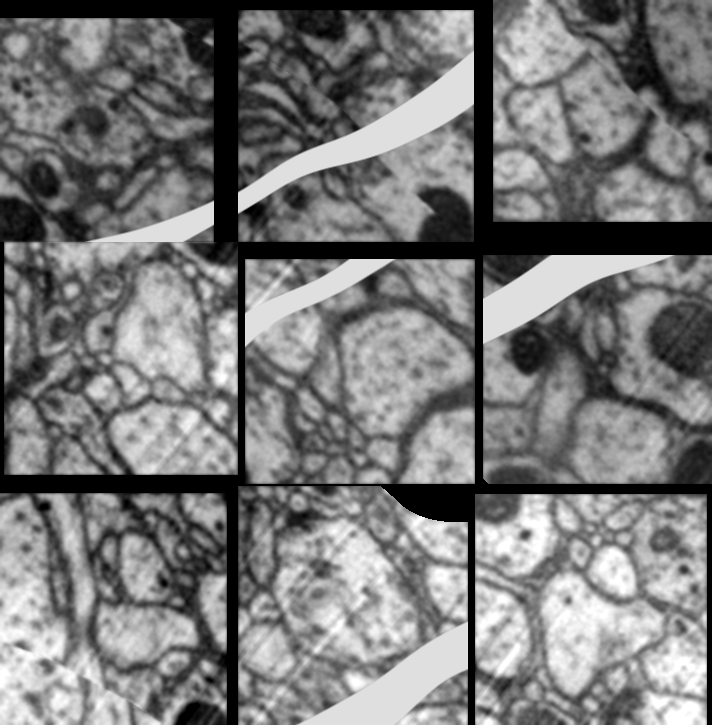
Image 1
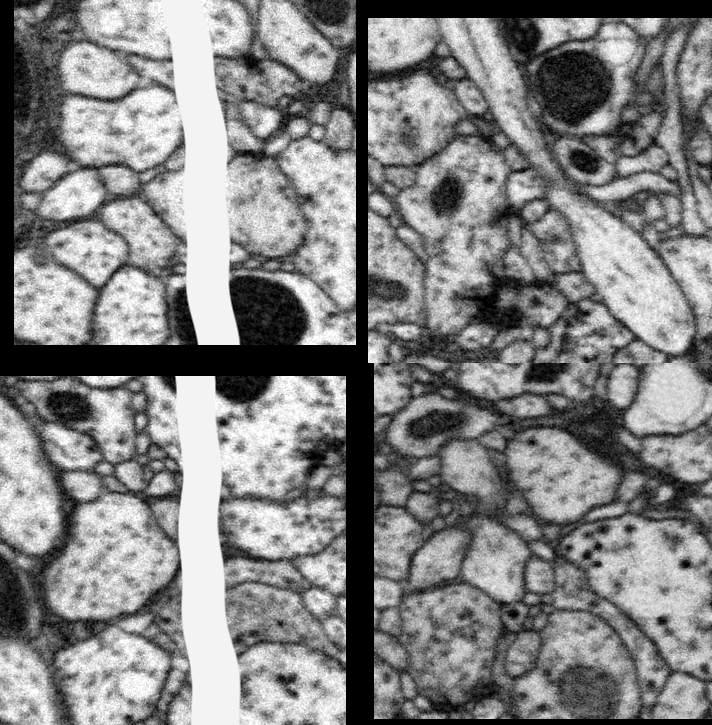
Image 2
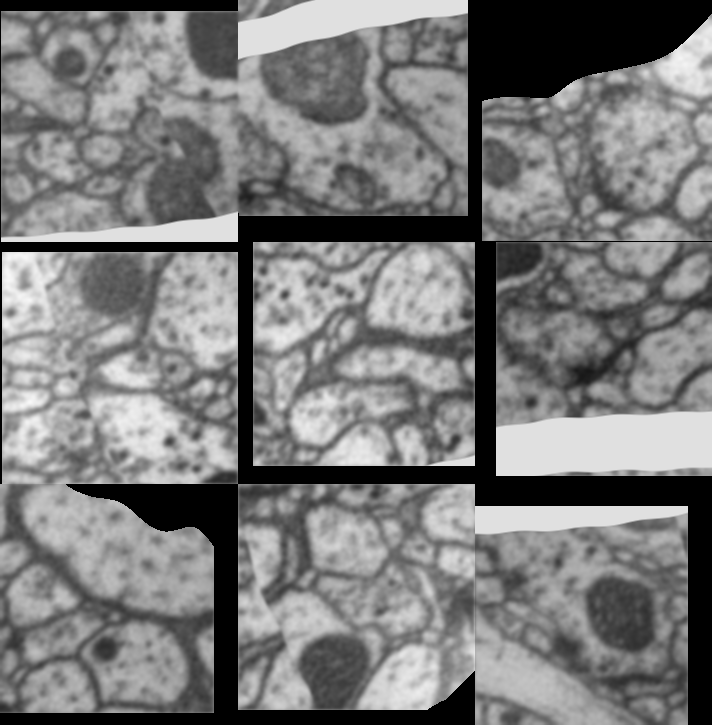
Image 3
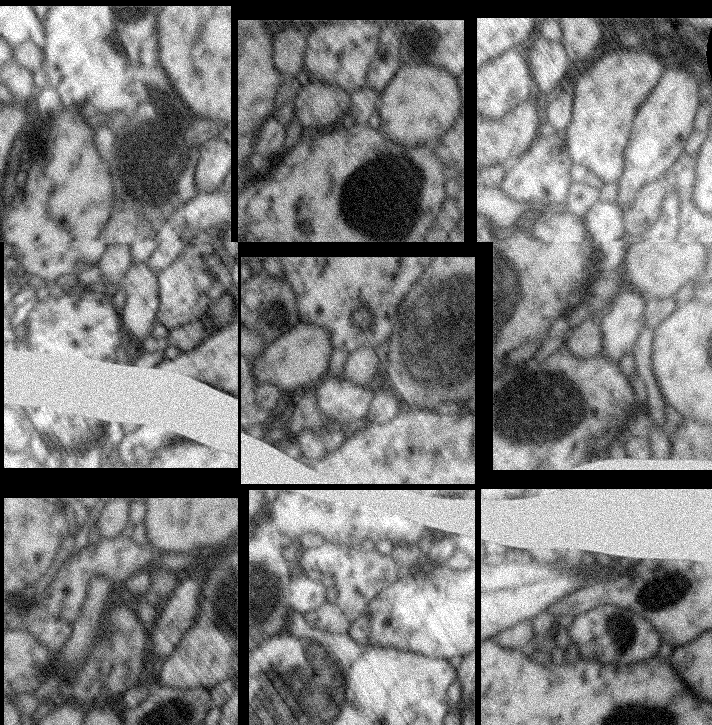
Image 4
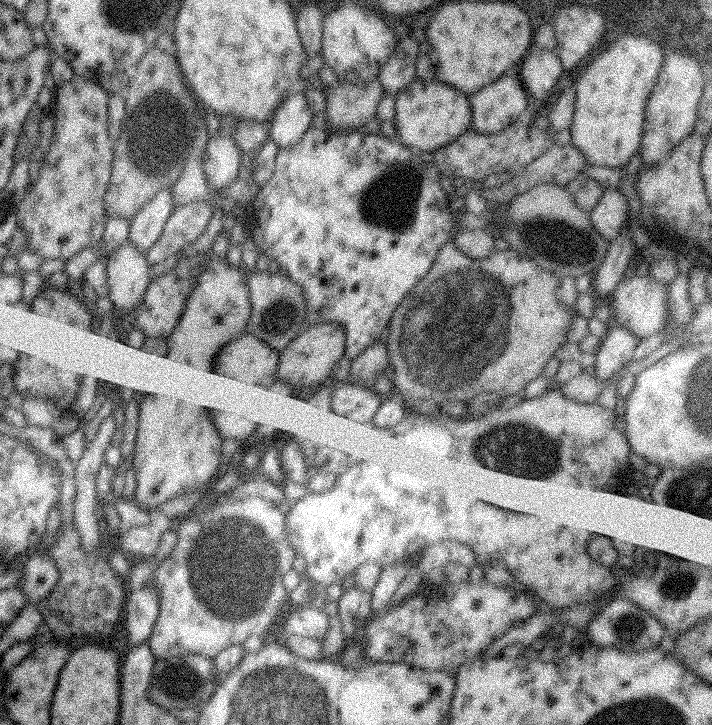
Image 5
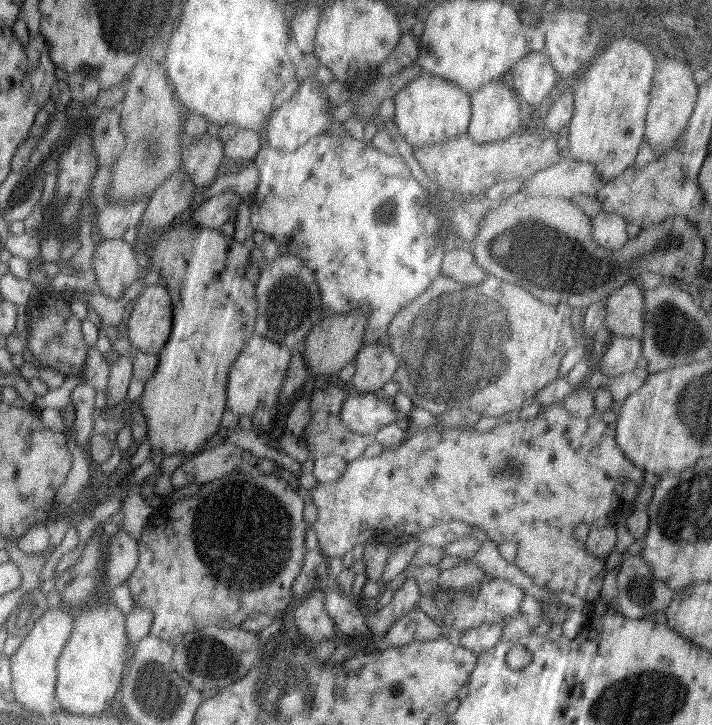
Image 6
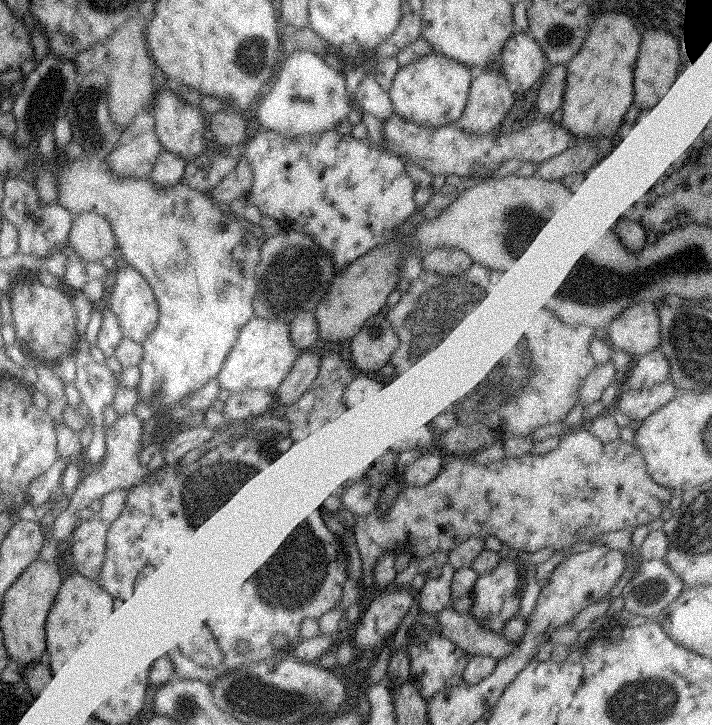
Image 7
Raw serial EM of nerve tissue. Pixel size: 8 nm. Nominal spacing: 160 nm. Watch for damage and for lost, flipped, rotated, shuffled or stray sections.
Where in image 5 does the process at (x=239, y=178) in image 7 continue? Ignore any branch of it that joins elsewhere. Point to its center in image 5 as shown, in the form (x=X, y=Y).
(x=190, y=222)

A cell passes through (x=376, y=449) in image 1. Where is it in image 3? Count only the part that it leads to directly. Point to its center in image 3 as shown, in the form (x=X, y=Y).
(x=11, y=556)

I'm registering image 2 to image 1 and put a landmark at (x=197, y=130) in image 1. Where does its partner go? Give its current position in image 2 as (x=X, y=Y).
(x=500, y=296)

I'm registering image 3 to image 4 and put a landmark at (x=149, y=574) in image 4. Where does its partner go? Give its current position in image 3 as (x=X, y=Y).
(x=353, y=292)

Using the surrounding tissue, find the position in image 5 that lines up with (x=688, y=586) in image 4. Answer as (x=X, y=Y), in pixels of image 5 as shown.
(x=688, y=587)

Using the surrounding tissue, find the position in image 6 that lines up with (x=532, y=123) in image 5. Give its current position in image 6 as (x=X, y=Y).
(x=528, y=137)

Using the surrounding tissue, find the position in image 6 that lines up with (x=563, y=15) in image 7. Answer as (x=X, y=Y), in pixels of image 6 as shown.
(x=575, y=28)

